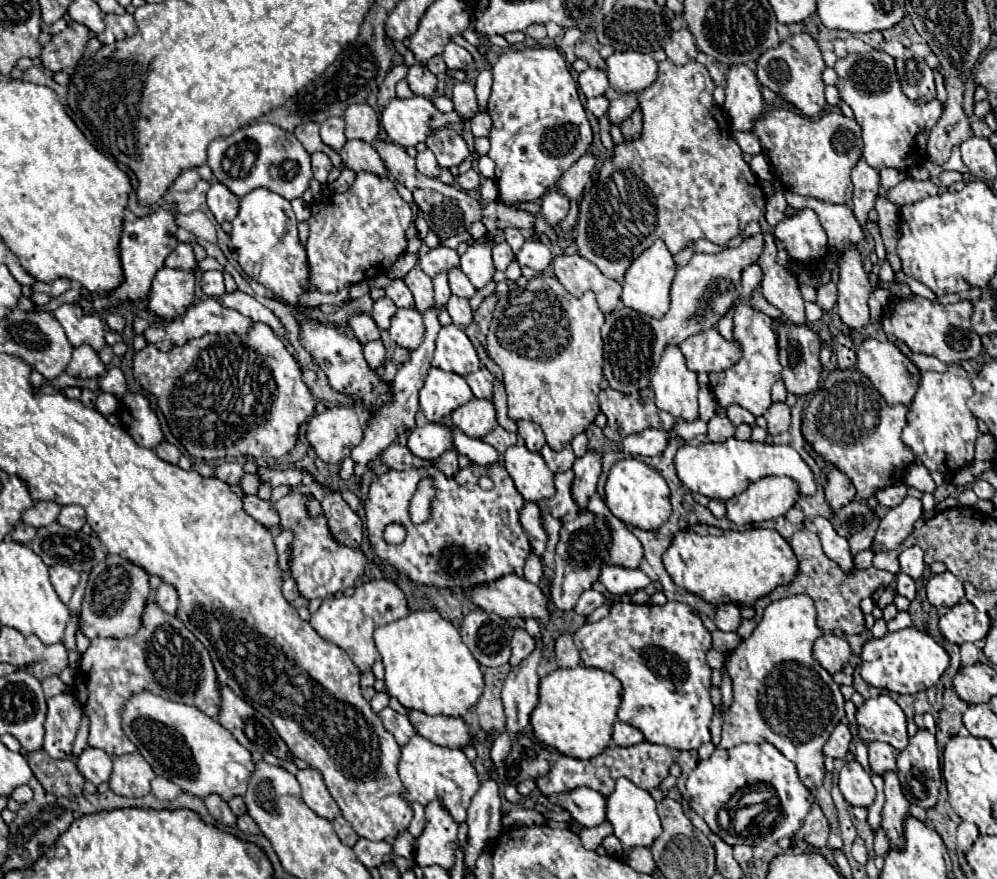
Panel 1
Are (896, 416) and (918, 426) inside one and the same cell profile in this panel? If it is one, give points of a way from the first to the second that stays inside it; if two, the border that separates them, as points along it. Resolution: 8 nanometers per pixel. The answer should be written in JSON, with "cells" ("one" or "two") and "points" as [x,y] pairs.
{"cells":"two","points":[[909,406],[907,413],[908,425],[903,429],[901,439],[919,458],[919,462]]}

